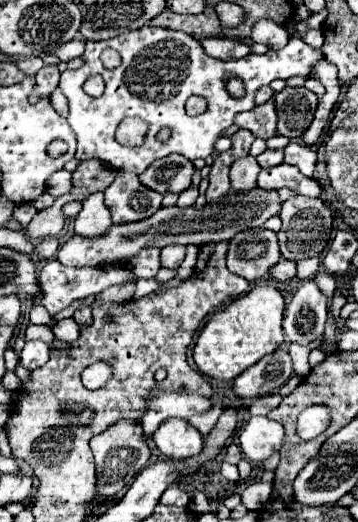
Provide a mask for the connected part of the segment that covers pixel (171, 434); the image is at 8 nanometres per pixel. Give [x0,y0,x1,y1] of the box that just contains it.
[154,418,204,462]

